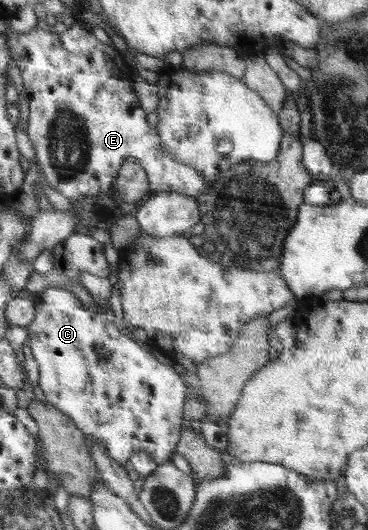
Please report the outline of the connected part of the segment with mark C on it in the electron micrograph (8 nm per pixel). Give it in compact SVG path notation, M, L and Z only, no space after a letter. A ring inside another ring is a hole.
M62 287L45 288L40 294L36 295L35 306L35 318L28 324L27 329L30 334L30 349L39 366L39 385L44 392L46 403L58 409L58 411L71 416L75 422L75 426L84 433L84 436L88 436L90 440L94 440L113 459L112 461L116 461L118 465L122 465L127 470L129 470L130 459L139 451L148 452L153 461L158 463L158 465L169 462L170 457L173 457L172 451L174 451L174 447L178 443L178 435L181 435L178 425L182 425L180 423L182 421L182 405L187 403L188 387L171 364L160 358L156 352L143 350L130 336L120 333L116 329L116 326L112 322L109 322L101 313L95 314L94 311L86 309L86 307L82 306L82 302L75 294Z

